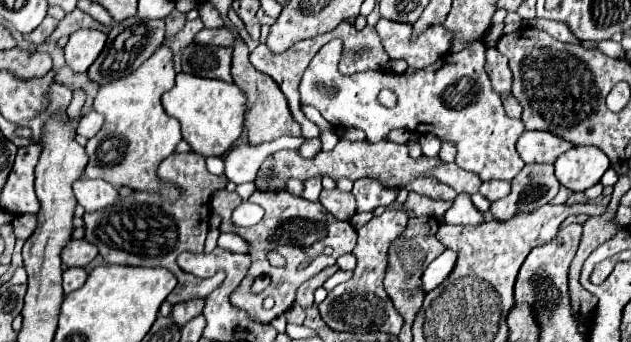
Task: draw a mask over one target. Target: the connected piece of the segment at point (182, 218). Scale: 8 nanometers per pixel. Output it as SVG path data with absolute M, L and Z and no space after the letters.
M199 153L169 155L159 165L159 177L177 183L183 189L181 199L169 203L157 197L155 193L145 193L145 191L133 191L129 197L119 197L119 201L109 209L83 215L85 241L97 245L105 263L169 269L179 279L179 283L177 283L177 291L173 291L167 297L167 301L171 305L177 305L181 301L207 297L221 283L221 281L199 279L193 277L191 273L185 273L177 265L177 255L183 251L189 253L203 251L205 235L209 231L209 197L215 189L225 187L227 177L209 173L205 165L205 157Z

